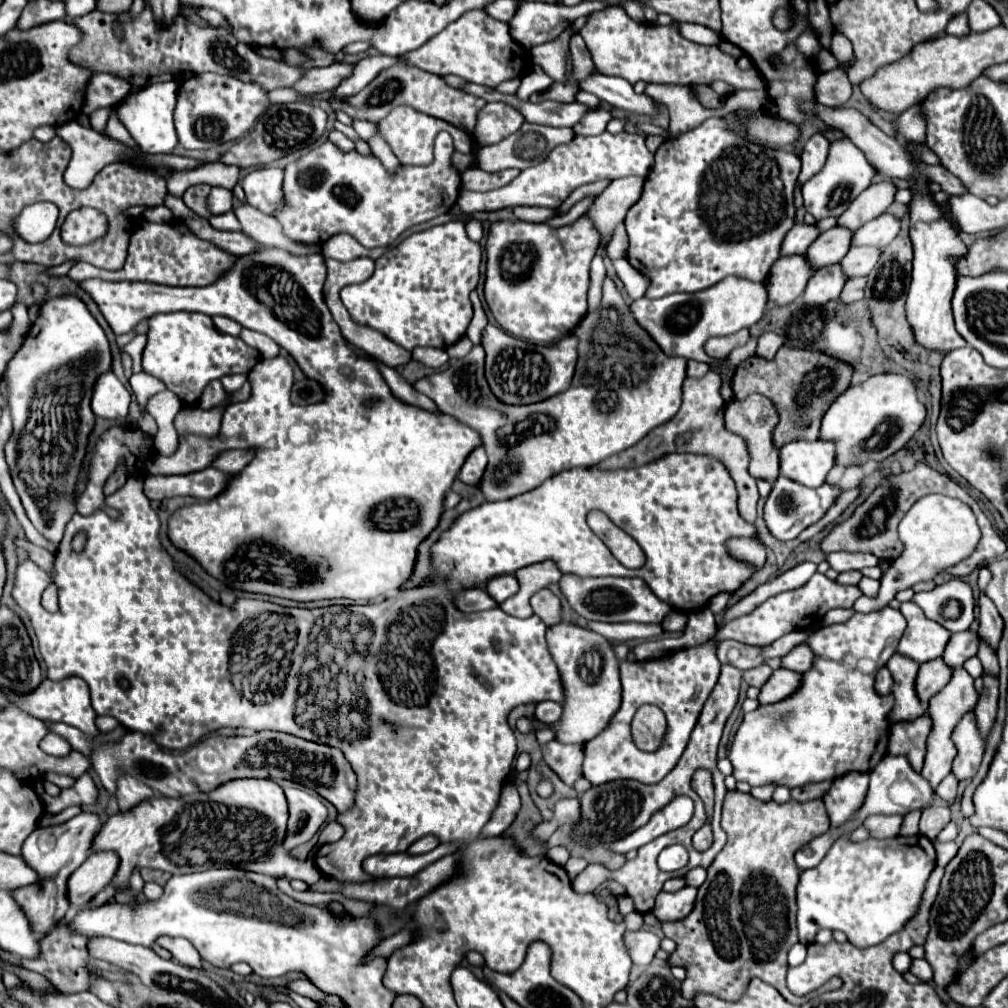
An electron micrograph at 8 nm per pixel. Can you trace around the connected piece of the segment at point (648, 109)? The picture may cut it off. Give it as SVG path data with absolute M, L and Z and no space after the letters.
M594 70L586 80L580 82L580 90L596 94L610 106L624 108L632 114L654 114L658 110L658 104L646 94L636 94L630 82L616 76L600 74L598 70Z

